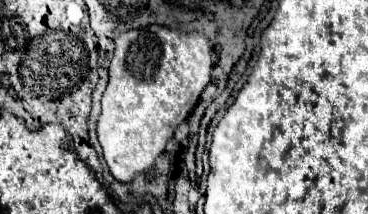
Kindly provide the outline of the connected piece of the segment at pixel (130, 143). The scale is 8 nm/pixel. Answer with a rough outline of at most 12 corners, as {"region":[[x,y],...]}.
{"region":[[207,38],[115,40],[97,140],[117,182],[165,152],[209,84]]}

